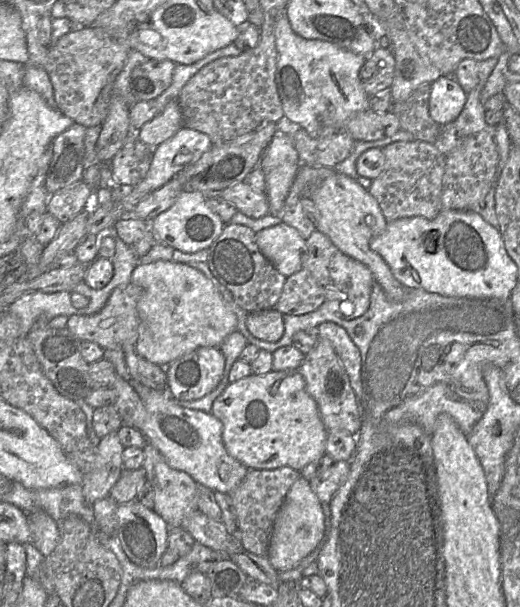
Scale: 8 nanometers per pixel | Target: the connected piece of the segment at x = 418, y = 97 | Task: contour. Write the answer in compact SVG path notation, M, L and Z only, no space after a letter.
M428 83L419 85L405 100L392 101L390 111L399 119L401 130L412 133L416 140L434 143L442 126L429 114L430 88Z

